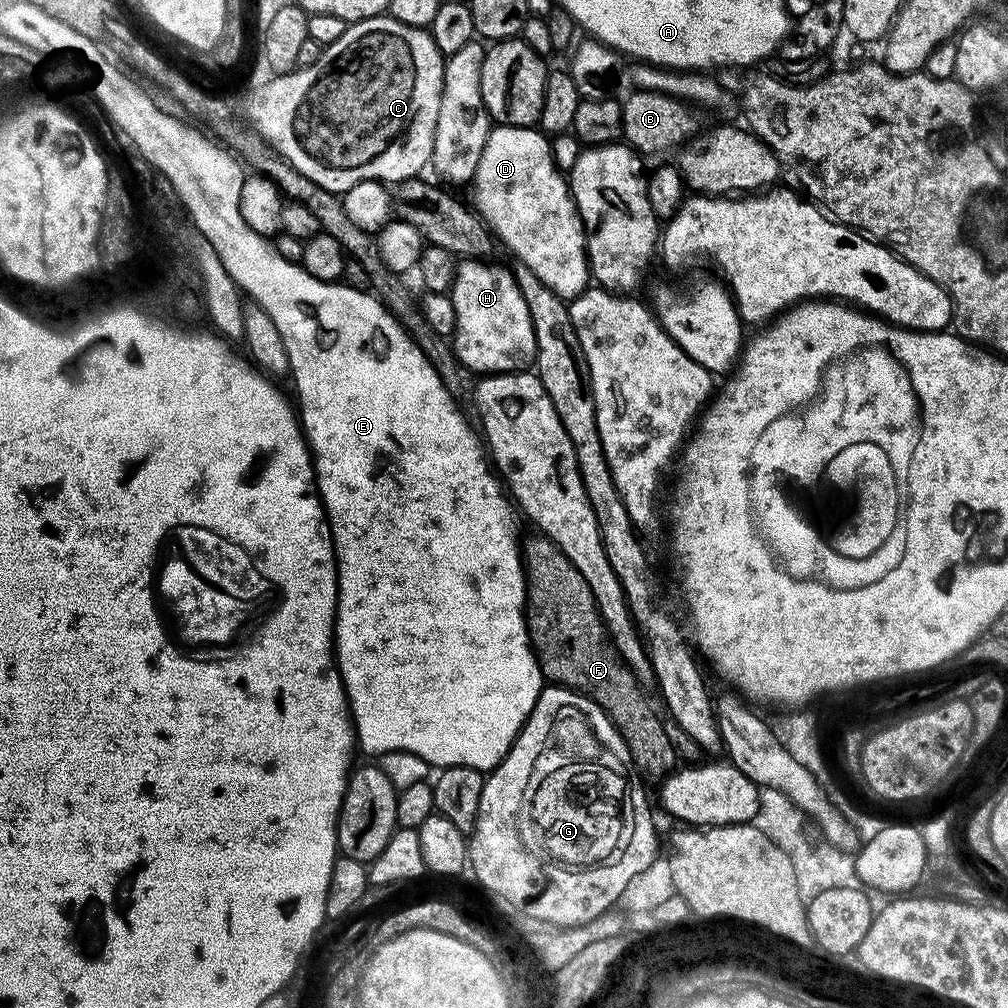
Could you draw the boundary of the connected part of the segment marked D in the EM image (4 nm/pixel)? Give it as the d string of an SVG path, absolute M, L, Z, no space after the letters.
M493 127L478 162L475 184L475 207L484 223L494 233L495 239L500 244L504 243L517 256L516 260L529 267L554 295L571 298L589 287L584 221L580 219L580 211L576 208L569 181L552 156L552 145L545 133L535 127Z

